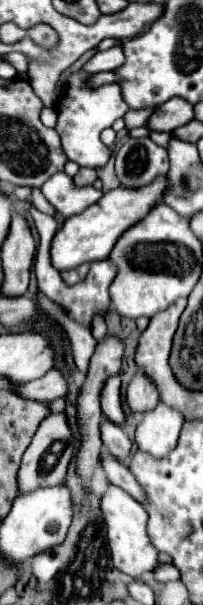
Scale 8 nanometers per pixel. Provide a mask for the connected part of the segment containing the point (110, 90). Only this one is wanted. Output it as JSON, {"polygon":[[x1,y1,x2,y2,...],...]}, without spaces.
{"polygon":[[76,71,68,79,68,95,60,97,56,103,58,109,58,121,60,121,60,139,62,139,62,149,68,155,70,161,78,163,80,167,102,167,110,159,110,149,100,141,102,129,110,127,116,119,120,119,126,111,128,105,124,103,120,95,120,87,116,83,102,85,98,89,88,89,84,81,88,79,88,73]]}

